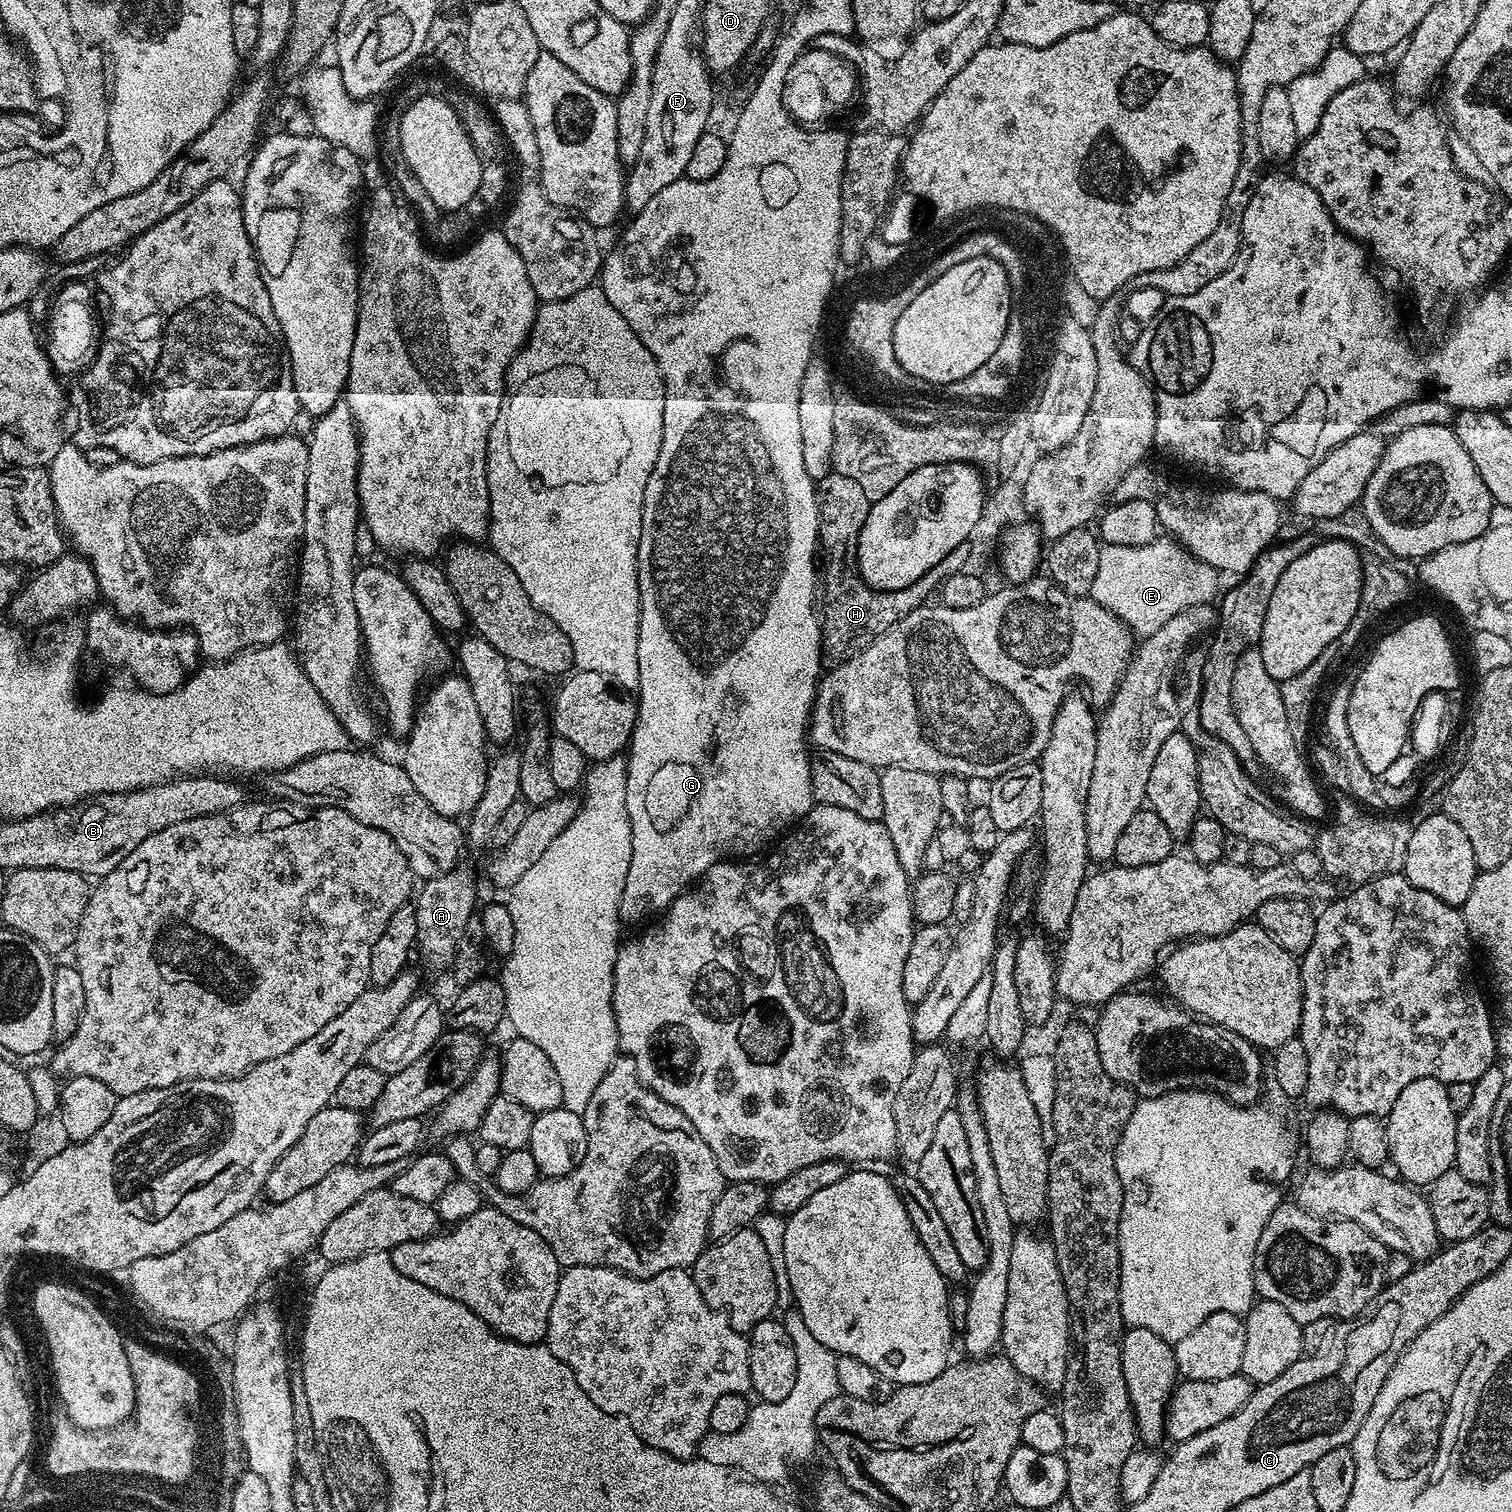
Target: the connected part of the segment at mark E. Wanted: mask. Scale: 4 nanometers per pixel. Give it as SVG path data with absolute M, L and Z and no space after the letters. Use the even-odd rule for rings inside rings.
M1155 538L1146 545L1104 544L1098 554L1098 575L1094 578L1091 599L1114 613L1140 638L1154 634L1178 610L1195 604L1212 604L1222 592L1222 574L1218 569L1200 563L1175 540L1163 539Z

